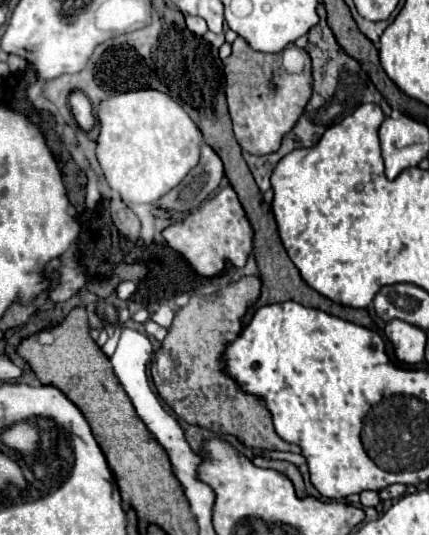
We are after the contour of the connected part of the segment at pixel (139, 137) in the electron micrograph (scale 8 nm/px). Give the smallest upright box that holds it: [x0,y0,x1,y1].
[95,89,203,203]

